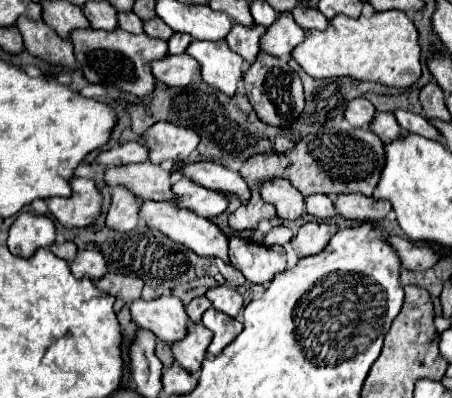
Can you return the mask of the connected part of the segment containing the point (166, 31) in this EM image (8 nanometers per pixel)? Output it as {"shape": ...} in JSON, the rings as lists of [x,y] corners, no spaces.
{"shape":[[[155,16],[153,20],[145,20],[145,22],[143,22],[143,30],[145,30],[147,36],[161,38],[161,40],[169,40],[171,34],[173,34],[173,30],[171,30],[159,16]]]}

